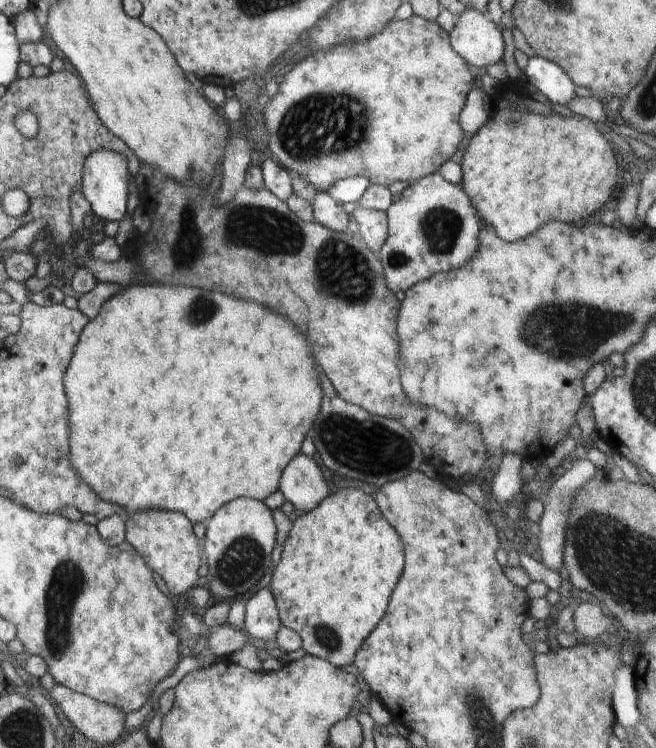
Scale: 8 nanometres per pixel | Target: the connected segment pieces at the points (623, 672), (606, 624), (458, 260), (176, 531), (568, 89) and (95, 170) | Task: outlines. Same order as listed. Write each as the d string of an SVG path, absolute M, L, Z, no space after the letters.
M620 666L614 672L614 696L612 704L616 721L620 722L626 730L636 728L640 720L638 712L637 694L634 686L633 668L630 666Z
M581 603L574 610L574 626L580 640L598 641L600 634L612 628L611 624L610 618L595 603Z
M439 173L426 175L408 185L398 202L388 208L387 225L389 237L376 254L384 268L386 284L393 293L407 291L433 274L446 273L466 264L478 248L483 227L462 187L450 184Z
M170 510L136 512L126 519L126 541L140 553L144 563L161 576L171 594L189 594L200 578L198 568L204 561L204 552L193 527L184 514Z
M538 55L529 59L525 69L527 82L536 86L548 100L567 106L569 101L578 96L575 91L576 84L562 68Z
M104 148L87 156L82 171L84 181L82 190L86 200L90 203L91 212L95 215L97 221L120 222L126 214L129 181L132 179L128 168L127 156L122 156L122 154L114 152L114 150L106 150Z

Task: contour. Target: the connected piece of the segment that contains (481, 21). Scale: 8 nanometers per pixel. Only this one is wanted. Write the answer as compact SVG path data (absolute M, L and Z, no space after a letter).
M468 9L459 15L449 37L454 52L475 72L481 72L486 66L502 60L502 30L477 10Z

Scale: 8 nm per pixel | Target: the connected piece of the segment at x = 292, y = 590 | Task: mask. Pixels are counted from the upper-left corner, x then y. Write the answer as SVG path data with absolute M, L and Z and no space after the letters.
M338 489L308 514L298 516L283 544L282 560L272 574L270 588L282 627L291 628L301 638L308 655L342 668L352 662L356 648L382 620L390 592L404 568L404 546L396 530L384 520L376 502L362 490Z

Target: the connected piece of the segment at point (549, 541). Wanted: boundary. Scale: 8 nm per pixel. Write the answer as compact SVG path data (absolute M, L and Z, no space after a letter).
M576 459L572 463L572 467L558 479L555 479L551 489L548 491L545 502L543 503L544 514L540 518L540 536L535 538L538 540L539 550L537 559L540 560L546 568L559 571L563 566L562 548L564 548L564 528L566 528L566 518L570 514L570 500L574 498L574 494L578 490L582 490L592 478L594 478L597 467L588 459Z

